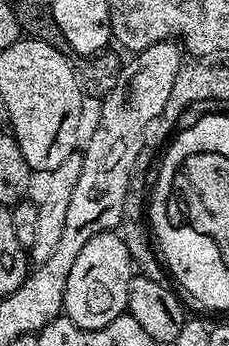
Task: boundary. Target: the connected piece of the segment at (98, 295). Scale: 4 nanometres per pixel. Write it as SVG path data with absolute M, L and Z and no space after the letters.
M119 233L96 234L78 252L78 260L74 260L70 276L66 276L63 313L83 330L106 328L110 320L127 311L133 277L134 263Z

